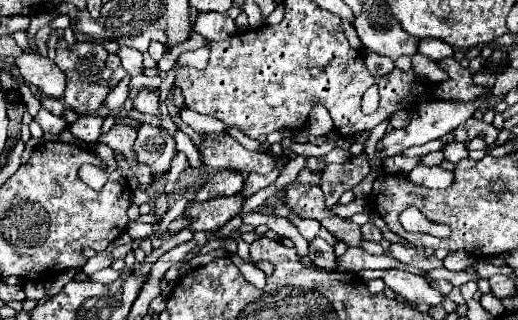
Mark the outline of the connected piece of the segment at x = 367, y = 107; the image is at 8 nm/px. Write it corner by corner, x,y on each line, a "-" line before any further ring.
372,85
364,93
361,108
364,114
371,114
375,112
379,104
378,86

